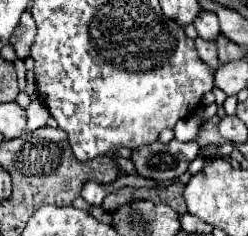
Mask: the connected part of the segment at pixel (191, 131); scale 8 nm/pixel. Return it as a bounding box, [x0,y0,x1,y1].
[174,103,218,141]

